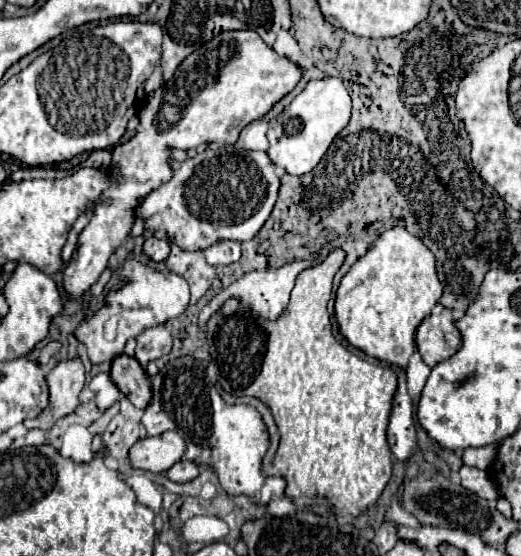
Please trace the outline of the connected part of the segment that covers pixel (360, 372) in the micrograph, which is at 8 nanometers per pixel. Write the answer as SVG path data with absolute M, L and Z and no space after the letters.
M333 250L319 266L303 270L291 292L291 302L277 322L257 318L243 310L237 300L227 300L221 312L207 322L207 344L211 358L225 376L225 392L233 396L255 396L263 400L279 426L281 442L269 476L285 478L285 496L299 508L319 516L359 516L377 502L391 478L391 450L387 444L387 424L391 400L397 390L397 376L391 368L357 358L331 334L327 302L331 298L333 276L345 260L343 250Z

